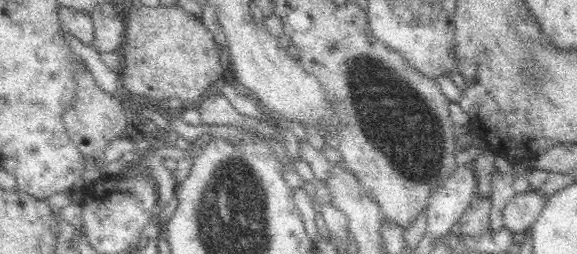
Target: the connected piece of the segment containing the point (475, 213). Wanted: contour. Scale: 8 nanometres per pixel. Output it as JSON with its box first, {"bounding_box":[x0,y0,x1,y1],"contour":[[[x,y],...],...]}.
{"bounding_box":[459,194,493,236],"contour":[[[476,194],[471,207],[459,222],[462,236],[480,235],[483,231],[490,230],[491,210],[493,207],[493,198],[488,195]]]}

